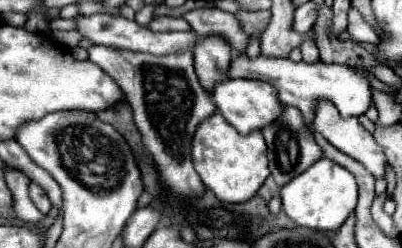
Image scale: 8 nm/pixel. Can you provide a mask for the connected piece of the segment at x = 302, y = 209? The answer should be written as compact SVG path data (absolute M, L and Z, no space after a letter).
M322 157L302 175L298 175L290 183L286 183L286 187L280 189L280 197L282 197L284 213L296 225L308 227L308 229L318 229L318 231L332 231L332 229L340 229L342 223L354 213L354 207L358 201L358 185L350 171L346 171L340 165L334 165L334 161L328 161L326 157Z

